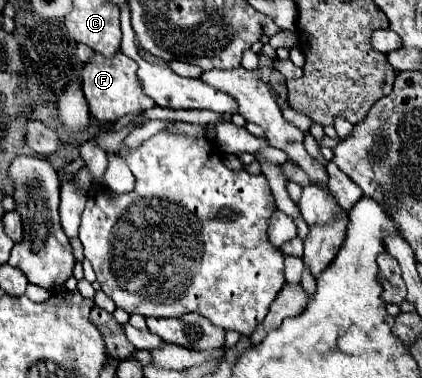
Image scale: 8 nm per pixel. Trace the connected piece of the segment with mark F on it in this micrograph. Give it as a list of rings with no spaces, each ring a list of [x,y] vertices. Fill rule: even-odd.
[[[117,52],[113,58],[103,58],[101,54],[93,54],[91,62],[87,62],[81,70],[83,92],[85,92],[89,112],[93,118],[97,118],[99,122],[115,122],[121,116],[135,114],[135,112],[141,112],[141,110],[155,106],[153,100],[149,100],[143,94],[135,72],[137,72],[137,62],[131,60],[129,56],[125,56],[123,52]],[[119,98],[123,102],[119,102]]]

